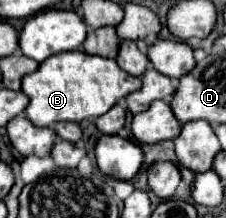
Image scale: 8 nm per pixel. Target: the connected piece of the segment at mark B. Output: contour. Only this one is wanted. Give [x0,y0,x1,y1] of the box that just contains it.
[21,49,139,127]

